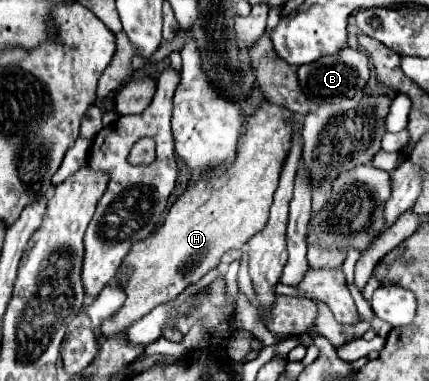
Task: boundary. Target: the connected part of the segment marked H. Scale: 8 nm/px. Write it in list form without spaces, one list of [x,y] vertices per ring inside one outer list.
[[[262,102],[246,120],[244,134],[240,136],[240,146],[236,150],[236,158],[232,166],[226,170],[226,174],[216,176],[216,178],[194,178],[194,184],[188,186],[188,190],[172,204],[168,210],[164,222],[160,224],[158,230],[148,234],[148,238],[134,242],[132,250],[124,258],[124,274],[128,278],[122,278],[122,286],[126,290],[126,302],[120,308],[120,312],[106,320],[102,324],[104,336],[118,334],[126,328],[130,328],[136,320],[146,316],[152,308],[166,304],[170,300],[176,300],[178,294],[182,294],[190,284],[196,284],[204,274],[208,274],[212,268],[220,264],[220,258],[224,252],[236,248],[244,248],[244,244],[258,234],[266,222],[268,222],[268,210],[272,206],[272,196],[278,186],[280,170],[284,164],[284,158],[290,150],[290,140],[292,140],[292,120],[294,112],[286,110],[284,106]]]

